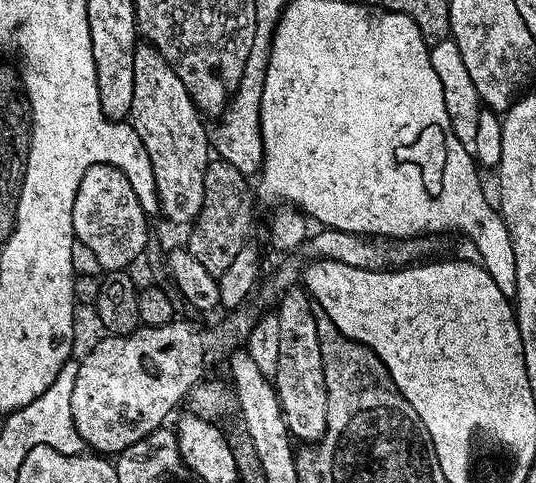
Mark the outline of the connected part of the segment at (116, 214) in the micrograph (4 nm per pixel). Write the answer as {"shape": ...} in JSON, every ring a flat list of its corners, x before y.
{"shape":[[92,165,79,183,73,208,73,236,95,253,105,271,125,271,145,252,150,218,133,190,130,174,116,165]]}

